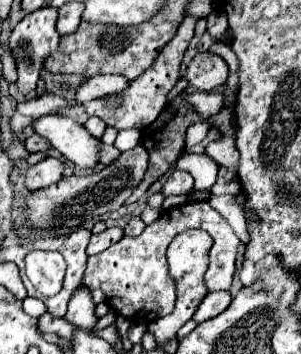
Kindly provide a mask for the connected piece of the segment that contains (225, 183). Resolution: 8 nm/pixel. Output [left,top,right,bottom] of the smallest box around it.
[213,167,241,195]

